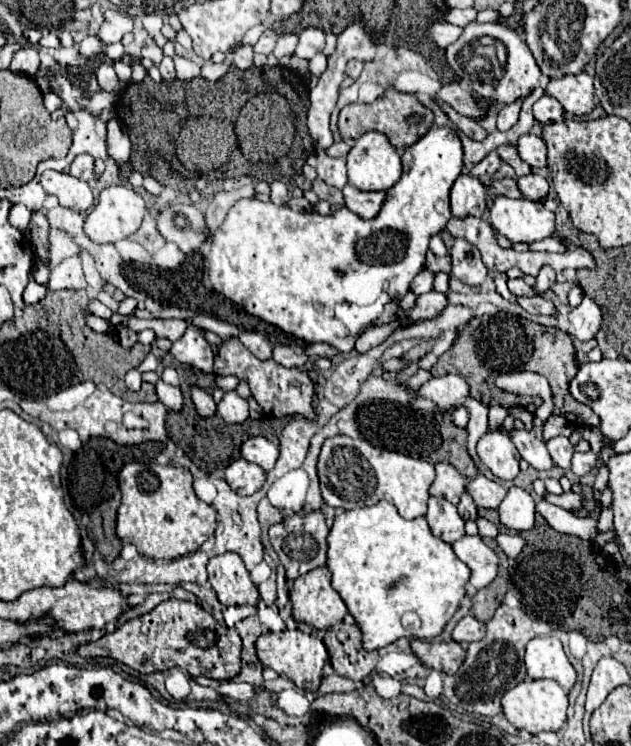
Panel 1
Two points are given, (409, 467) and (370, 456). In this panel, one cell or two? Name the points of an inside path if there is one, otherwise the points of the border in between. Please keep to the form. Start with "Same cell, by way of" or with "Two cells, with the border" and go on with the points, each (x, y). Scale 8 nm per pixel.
Same cell, by way of (390, 467)

